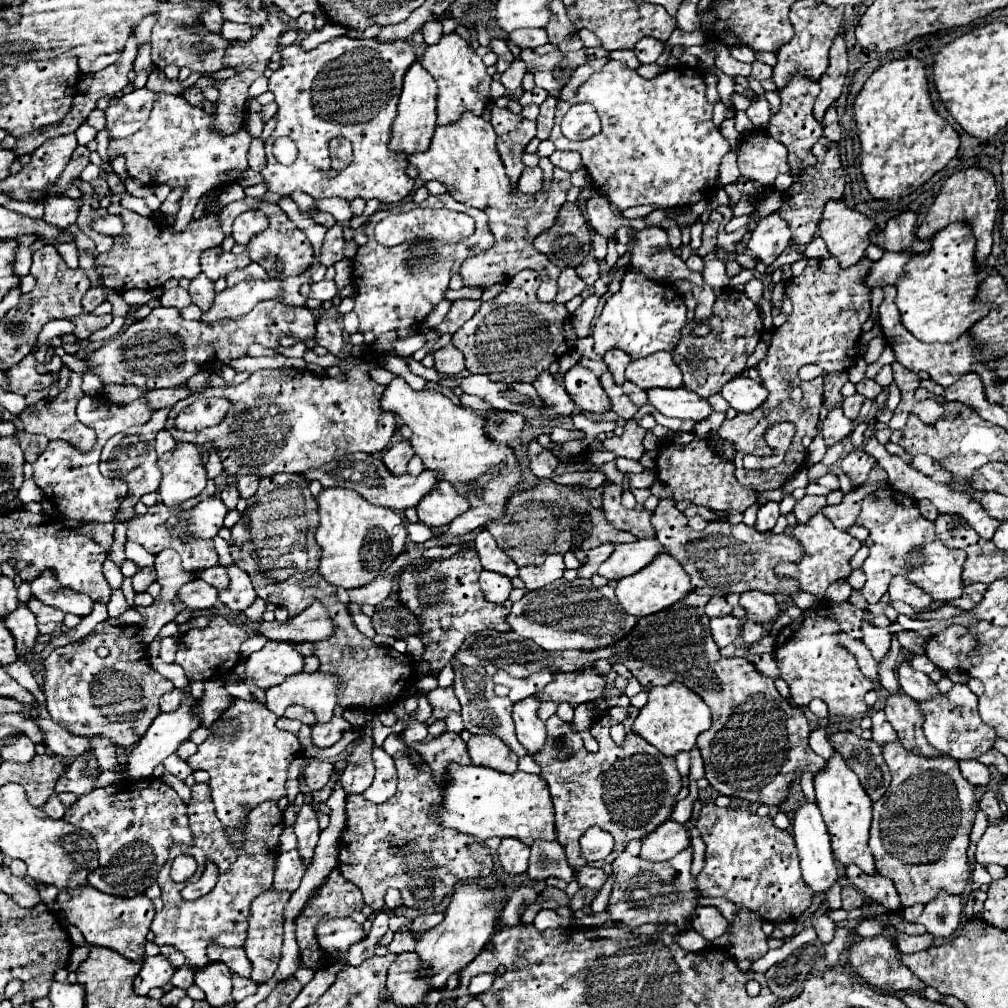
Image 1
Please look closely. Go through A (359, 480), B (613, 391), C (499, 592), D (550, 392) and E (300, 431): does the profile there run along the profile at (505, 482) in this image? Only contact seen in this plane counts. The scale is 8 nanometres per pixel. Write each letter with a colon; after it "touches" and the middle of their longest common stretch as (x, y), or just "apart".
A: touches (434, 472)
B: apart
C: apart
D: apart
E: touches (388, 410)

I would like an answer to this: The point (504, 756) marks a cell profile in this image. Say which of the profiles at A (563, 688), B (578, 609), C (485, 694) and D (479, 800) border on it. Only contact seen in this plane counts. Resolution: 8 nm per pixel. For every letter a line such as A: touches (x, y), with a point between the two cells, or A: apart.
A: apart
B: apart
C: touches (499, 739)
D: touches (493, 768)

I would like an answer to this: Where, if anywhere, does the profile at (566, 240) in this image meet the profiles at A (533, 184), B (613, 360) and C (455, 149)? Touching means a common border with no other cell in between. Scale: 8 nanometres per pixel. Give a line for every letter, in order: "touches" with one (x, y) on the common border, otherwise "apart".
A: apart
B: apart
C: touches (543, 232)

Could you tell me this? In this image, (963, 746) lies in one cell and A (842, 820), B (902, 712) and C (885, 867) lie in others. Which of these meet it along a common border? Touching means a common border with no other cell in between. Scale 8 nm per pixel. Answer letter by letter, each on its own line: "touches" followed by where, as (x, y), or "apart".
A: apart
B: touches (925, 735)
C: touches (951, 757)

